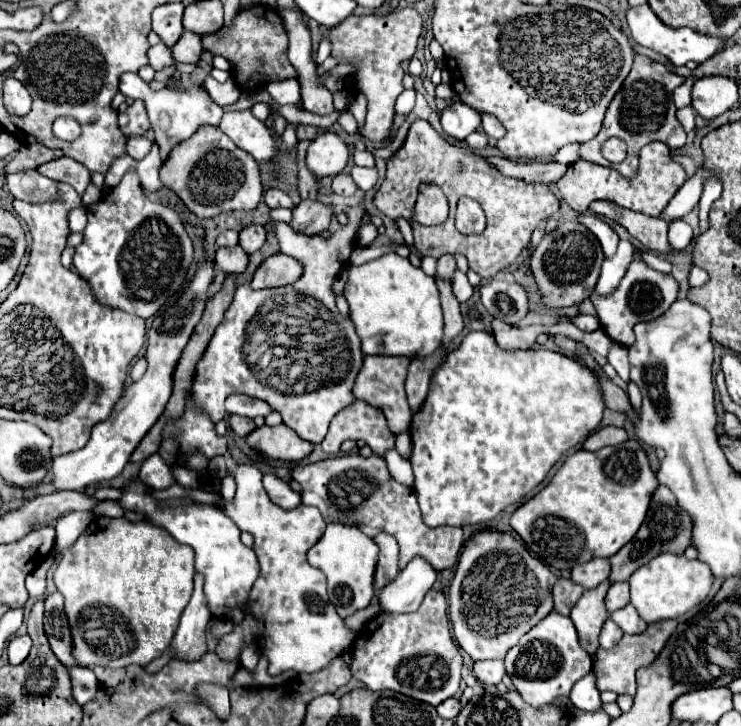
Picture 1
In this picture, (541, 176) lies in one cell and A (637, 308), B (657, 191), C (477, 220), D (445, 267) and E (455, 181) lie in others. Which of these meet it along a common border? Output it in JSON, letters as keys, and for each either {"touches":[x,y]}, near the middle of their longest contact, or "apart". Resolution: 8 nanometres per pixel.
{"A":"apart","B":{"touches":[562,176]},"C":"apart","D":"apart","E":{"touches":[513,177]}}

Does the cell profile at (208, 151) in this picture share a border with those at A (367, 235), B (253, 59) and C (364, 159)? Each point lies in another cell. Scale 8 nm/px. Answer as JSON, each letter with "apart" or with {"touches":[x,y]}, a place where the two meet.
{"A":"apart","B":"apart","C":"apart"}

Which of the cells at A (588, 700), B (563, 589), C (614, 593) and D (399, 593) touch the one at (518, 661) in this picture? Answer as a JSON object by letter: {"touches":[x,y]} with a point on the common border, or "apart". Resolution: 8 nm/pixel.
{"A":{"touches":[577,681]},"B":{"touches":[560,613]},"C":"apart","D":"apart"}

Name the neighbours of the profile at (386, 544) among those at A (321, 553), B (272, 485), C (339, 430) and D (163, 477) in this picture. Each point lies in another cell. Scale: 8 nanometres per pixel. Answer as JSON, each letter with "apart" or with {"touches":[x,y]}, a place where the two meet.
{"A":{"touches":[376,563]},"B":"apart","C":"apart","D":"apart"}

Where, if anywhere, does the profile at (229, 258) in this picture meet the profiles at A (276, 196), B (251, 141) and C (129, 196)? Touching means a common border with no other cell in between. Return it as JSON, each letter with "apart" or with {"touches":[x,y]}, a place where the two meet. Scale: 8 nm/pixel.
{"A":"apart","B":"apart","C":"apart"}

